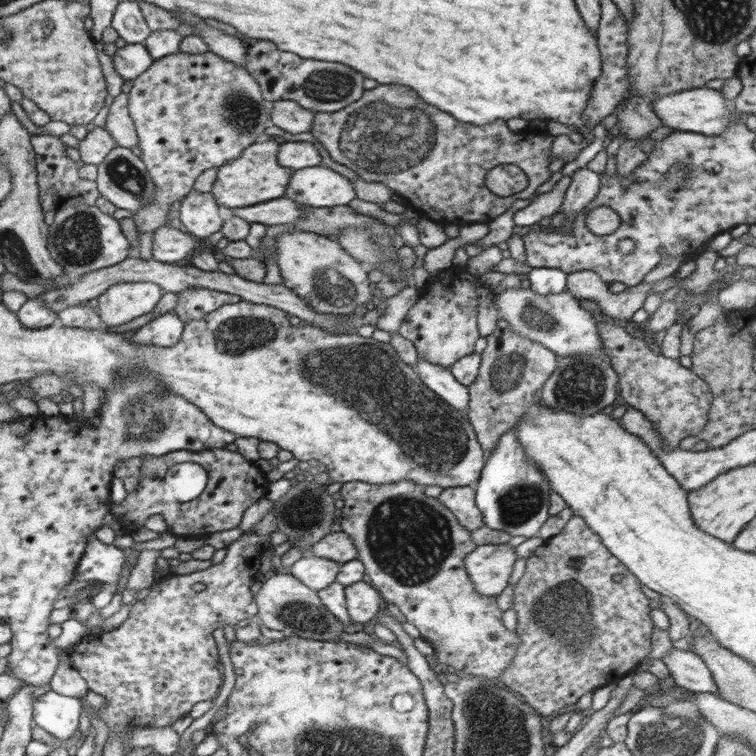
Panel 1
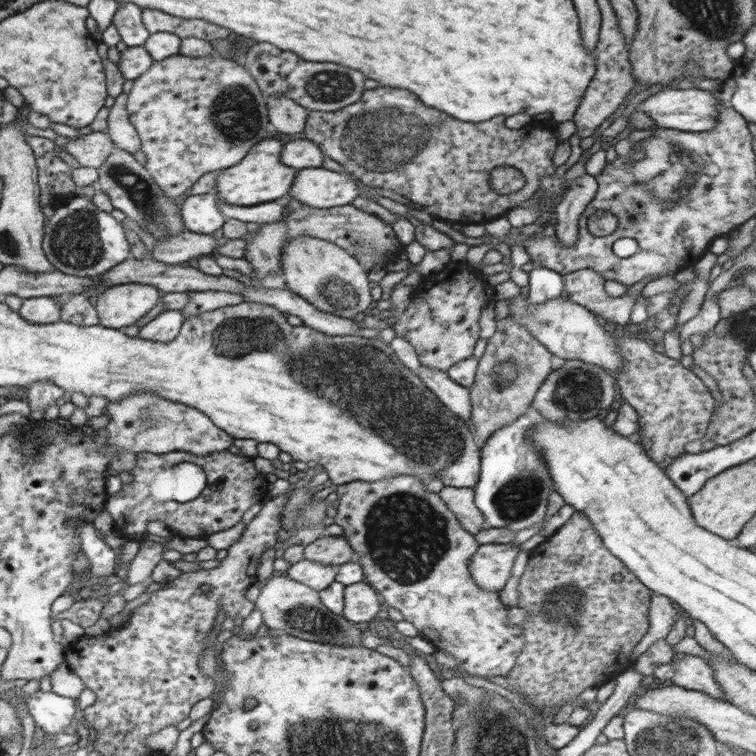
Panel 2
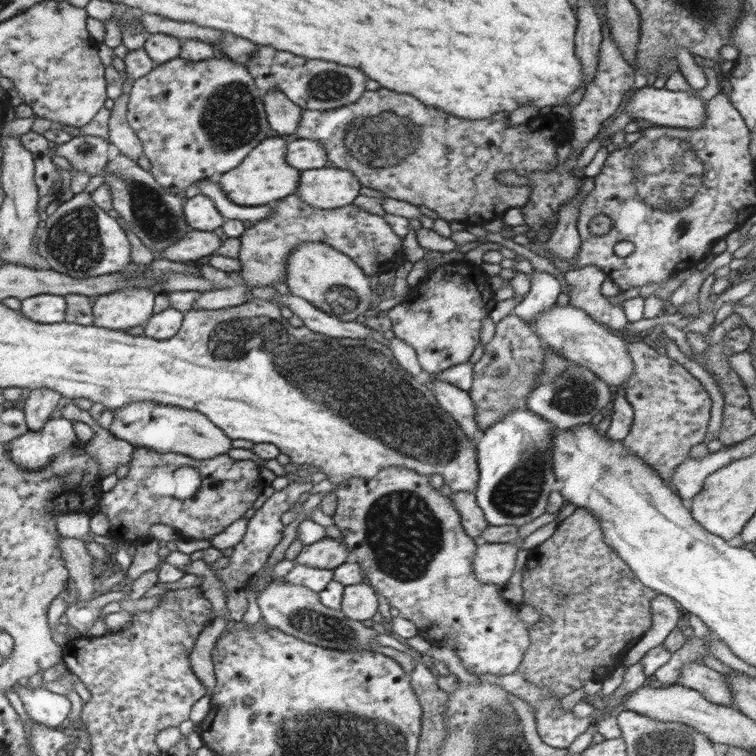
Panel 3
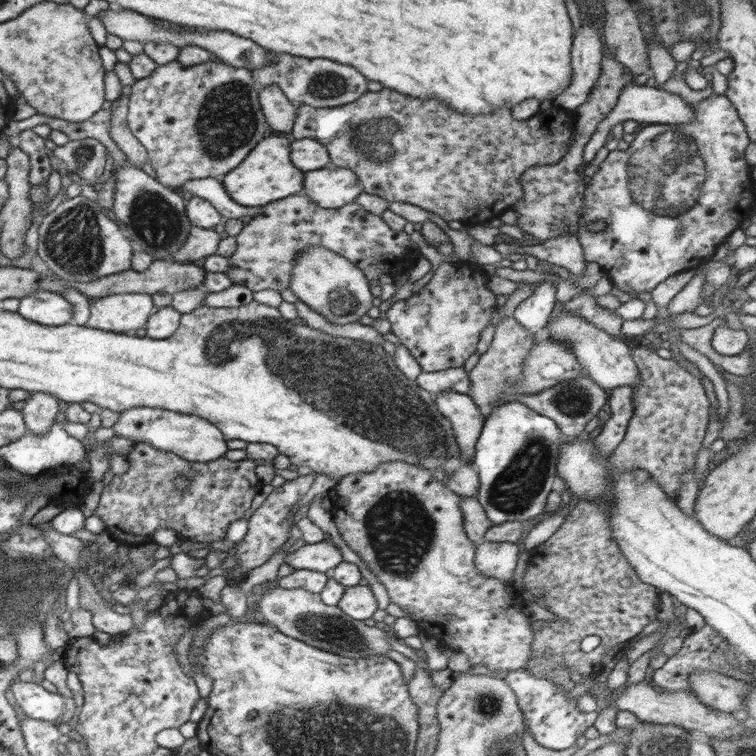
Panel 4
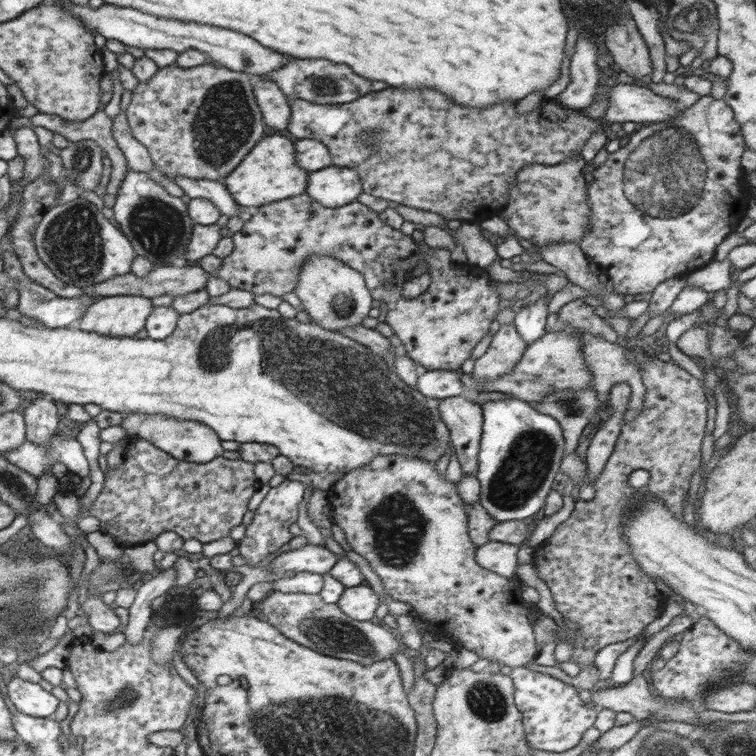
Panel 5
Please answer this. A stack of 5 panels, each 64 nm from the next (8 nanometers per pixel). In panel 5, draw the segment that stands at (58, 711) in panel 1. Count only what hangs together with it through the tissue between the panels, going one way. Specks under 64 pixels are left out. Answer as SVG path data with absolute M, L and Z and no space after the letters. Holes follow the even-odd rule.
M19 677L8 682L5 689L8 690L10 702L13 702L20 712L33 717L52 718L58 706L62 706L62 702L54 694Z

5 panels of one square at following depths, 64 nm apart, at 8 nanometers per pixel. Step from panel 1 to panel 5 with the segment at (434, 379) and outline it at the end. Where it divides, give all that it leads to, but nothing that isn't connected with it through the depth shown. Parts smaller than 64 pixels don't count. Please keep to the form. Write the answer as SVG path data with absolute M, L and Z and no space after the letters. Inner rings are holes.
M451 396L440 398L437 408L450 431L462 475L475 475L483 431L482 407L462 396Z

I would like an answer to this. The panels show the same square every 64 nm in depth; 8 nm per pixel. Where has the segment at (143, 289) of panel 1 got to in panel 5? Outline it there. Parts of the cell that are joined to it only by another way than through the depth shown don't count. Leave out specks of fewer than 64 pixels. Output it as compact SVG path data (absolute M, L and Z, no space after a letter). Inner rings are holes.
M118 295L102 297L86 309L78 328L102 336L134 338L146 327L155 306L151 297Z

